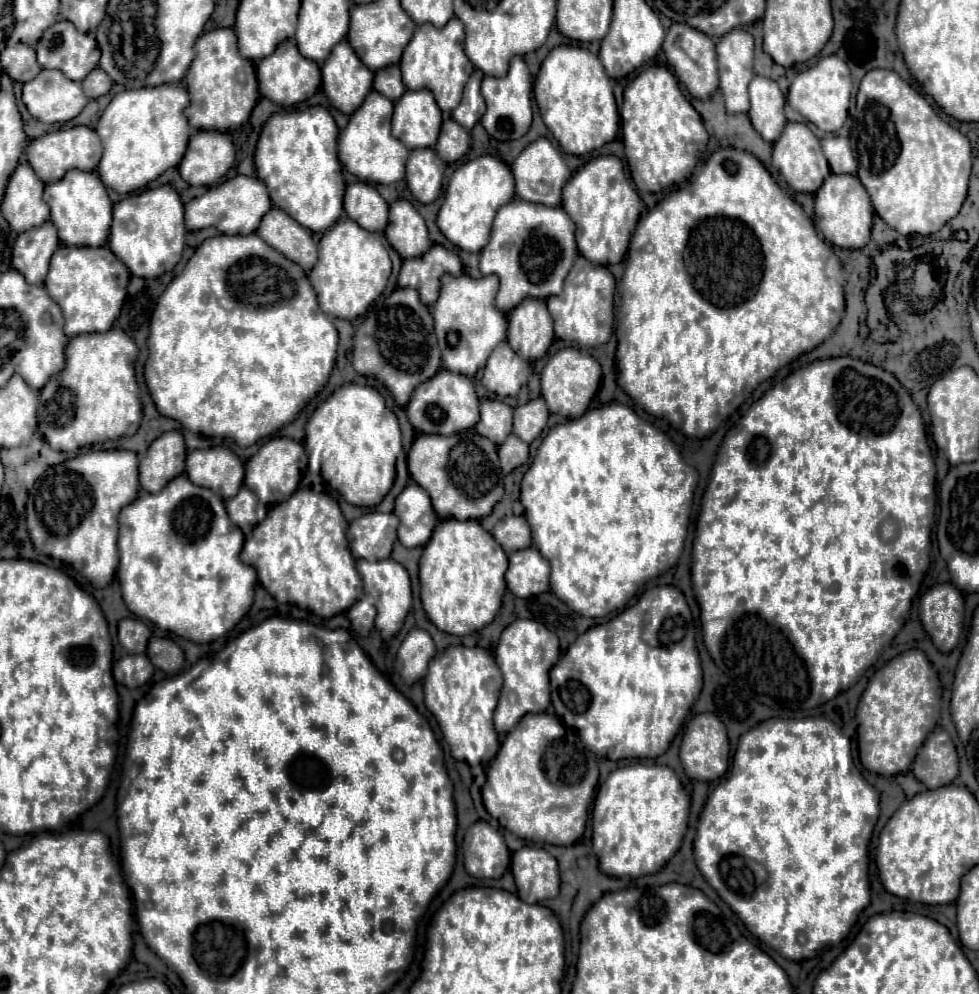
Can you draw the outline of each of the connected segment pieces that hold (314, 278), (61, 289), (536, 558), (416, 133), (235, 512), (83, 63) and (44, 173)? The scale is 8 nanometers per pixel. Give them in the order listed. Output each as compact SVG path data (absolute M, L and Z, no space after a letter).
M344 217L324 233L318 247L318 263L308 277L318 295L322 311L338 319L356 319L358 315L366 313L370 303L384 291L392 271L388 251L380 239L362 229L356 221Z
M62 245L50 261L50 273L44 281L52 301L56 301L64 313L64 333L74 337L78 333L104 333L120 315L126 299L126 287L130 271L114 257L108 245L102 247L66 247Z
M536 547L520 549L510 555L506 583L516 597L532 597L548 591L548 575L550 565Z
M428 89L406 91L394 103L392 133L408 149L434 147L442 125L440 109Z
M242 485L234 497L226 499L226 511L230 519L244 531L244 535L250 535L273 506L262 503L256 493L250 493L250 489L246 489L246 485Z
M58 21L40 37L36 45L38 63L44 69L62 69L72 81L82 81L100 59L98 43L82 35L70 21Z
M72 127L72 129L58 129L52 133L42 135L40 139L34 139L28 145L26 151L30 167L36 171L36 175L44 183L60 181L66 171L80 169L80 171L94 171L98 167L98 161L102 157L102 143L94 129L90 127Z

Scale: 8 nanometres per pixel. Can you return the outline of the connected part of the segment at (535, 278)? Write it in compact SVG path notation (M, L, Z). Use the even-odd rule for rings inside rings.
M516 197L502 205L496 213L490 241L480 253L480 271L482 275L494 273L500 277L496 307L508 313L528 295L546 299L562 293L564 277L576 257L578 249L574 241L574 223L566 217L566 211L562 207L534 205Z

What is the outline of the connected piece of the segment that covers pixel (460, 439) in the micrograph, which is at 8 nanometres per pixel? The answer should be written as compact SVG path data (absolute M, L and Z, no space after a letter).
M474 429L456 433L452 437L444 435L418 435L412 443L412 449L408 453L408 471L410 477L426 489L434 501L434 511L440 519L482 519L492 513L494 505L504 497L504 483L502 483L502 469L498 461L498 447L492 441L486 441L486 437L478 437Z

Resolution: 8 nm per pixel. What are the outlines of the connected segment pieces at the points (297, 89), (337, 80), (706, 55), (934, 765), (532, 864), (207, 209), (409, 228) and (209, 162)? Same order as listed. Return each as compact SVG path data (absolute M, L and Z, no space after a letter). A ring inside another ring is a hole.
M290 39L290 41L284 41L282 45L278 45L278 49L262 59L258 65L256 65L256 73L258 73L258 87L260 87L260 95L282 105L282 107L290 107L290 105L296 105L296 103L302 103L306 99L310 99L318 85L320 85L320 67L318 63L302 57L298 53L298 47L296 43Z
M340 41L322 65L322 89L344 115L354 113L372 89L372 71L358 59L348 41Z
M674 23L664 39L662 45L668 65L674 69L676 77L684 83L684 87L688 89L688 93L696 99L708 99L712 91L718 89L718 67L716 67L716 53L714 53L714 41L704 35L702 31L690 27L690 25L682 25L682 23Z
M936 729L924 741L912 763L912 773L928 789L948 785L958 775L958 755L950 735L944 729Z
M524 845L512 853L512 873L518 885L518 897L526 903L540 903L558 895L560 875L556 859L540 847Z
M236 175L216 187L210 187L204 195L186 203L186 227L188 231L216 227L228 235L250 235L258 229L262 215L272 207L266 185L258 177Z
M398 199L390 205L386 237L402 259L420 257L430 247L424 219L406 199Z
M196 131L190 135L178 171L190 185L214 185L234 163L234 145L228 133Z

